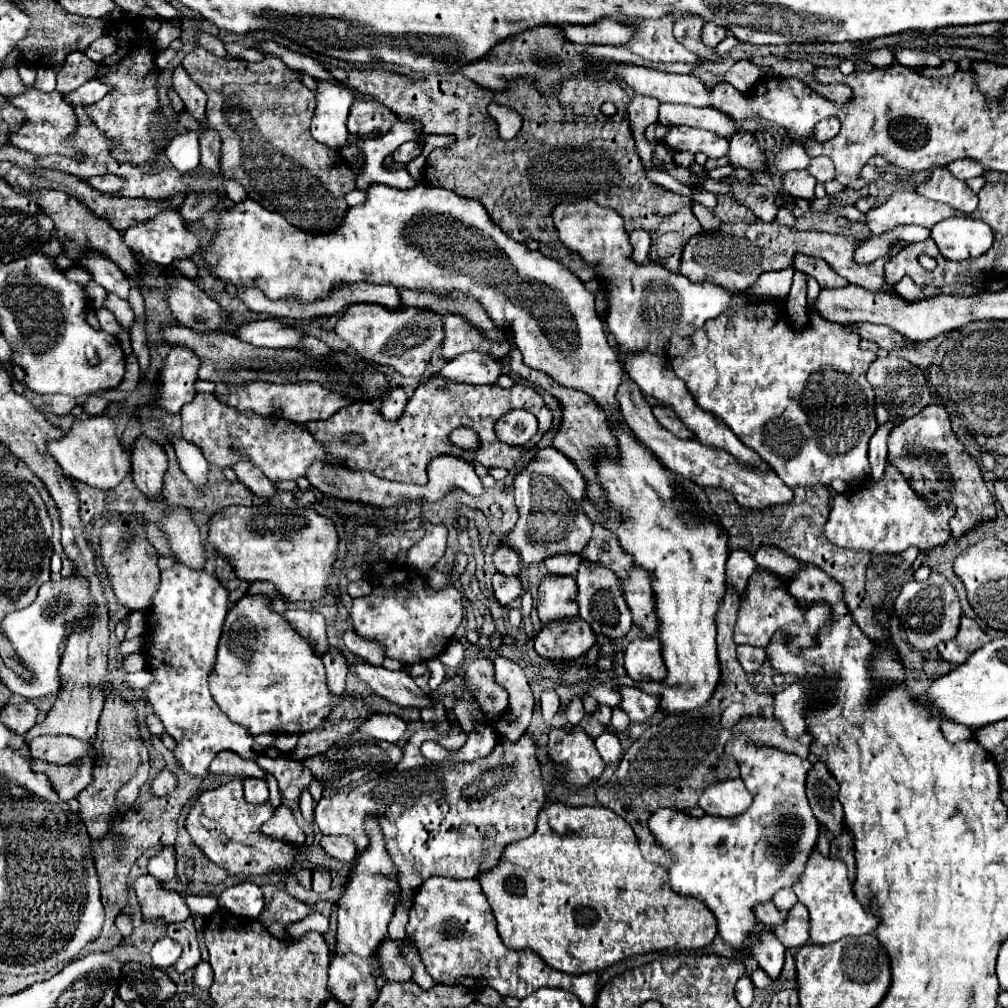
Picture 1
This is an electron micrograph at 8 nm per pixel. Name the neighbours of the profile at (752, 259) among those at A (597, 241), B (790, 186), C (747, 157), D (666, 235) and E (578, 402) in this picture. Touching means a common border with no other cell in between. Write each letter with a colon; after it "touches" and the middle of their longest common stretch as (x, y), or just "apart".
A: touches (729, 288)
B: apart
C: apart
D: touches (684, 247)
E: apart

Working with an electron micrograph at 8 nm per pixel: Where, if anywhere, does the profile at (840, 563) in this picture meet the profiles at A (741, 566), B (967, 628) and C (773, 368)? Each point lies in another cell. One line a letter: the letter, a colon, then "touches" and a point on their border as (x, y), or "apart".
A: touches (742, 550)
B: apart
C: touches (810, 484)

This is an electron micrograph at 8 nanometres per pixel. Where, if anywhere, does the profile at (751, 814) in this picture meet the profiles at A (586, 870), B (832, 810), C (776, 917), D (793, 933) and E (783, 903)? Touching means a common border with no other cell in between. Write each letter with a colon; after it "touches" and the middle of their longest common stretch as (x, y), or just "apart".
A: touches (694, 898)
B: touches (808, 799)
C: touches (756, 915)
D: touches (778, 938)
E: touches (778, 891)

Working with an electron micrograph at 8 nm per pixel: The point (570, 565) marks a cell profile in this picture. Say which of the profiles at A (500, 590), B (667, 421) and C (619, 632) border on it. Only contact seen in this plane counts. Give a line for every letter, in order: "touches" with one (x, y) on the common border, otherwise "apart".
A: apart
B: apart
C: touches (579, 566)

